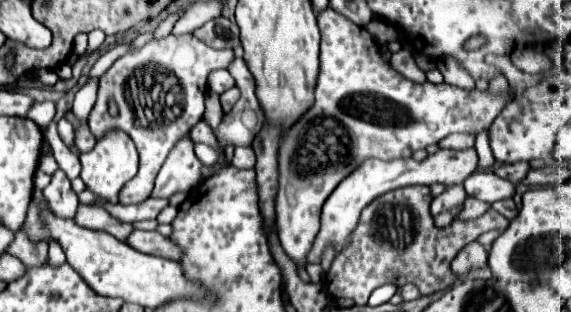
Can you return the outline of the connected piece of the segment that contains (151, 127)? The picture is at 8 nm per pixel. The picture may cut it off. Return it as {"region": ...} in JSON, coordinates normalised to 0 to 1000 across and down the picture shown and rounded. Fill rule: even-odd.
{"region":[[[340,109],[319,115],[291,115],[277,135],[259,135],[238,167],[217,173],[207,186],[189,231],[175,250],[172,276],[172,321],[158,359],[154,404],[158,423],[175,449],[186,417],[207,410],[221,423],[243,494],[243,538],[238,564],[231,571],[231,609],[210,615],[210,654],[242,654],[252,647],[266,603],[277,545],[284,538],[294,487],[305,474],[312,449],[329,436],[329,423],[354,385],[359,356],[359,301],[363,292],[364,237],[378,218],[399,218],[406,205],[410,167],[406,160],[375,160],[350,135]],[[308,288],[308,333],[294,372],[291,333],[277,327],[280,295]],[[273,295],[273,301],[270,301]],[[193,301],[214,301],[214,365],[196,378],[189,353]],[[312,346],[312,353],[308,353]],[[287,391],[287,397],[284,397]]]}

